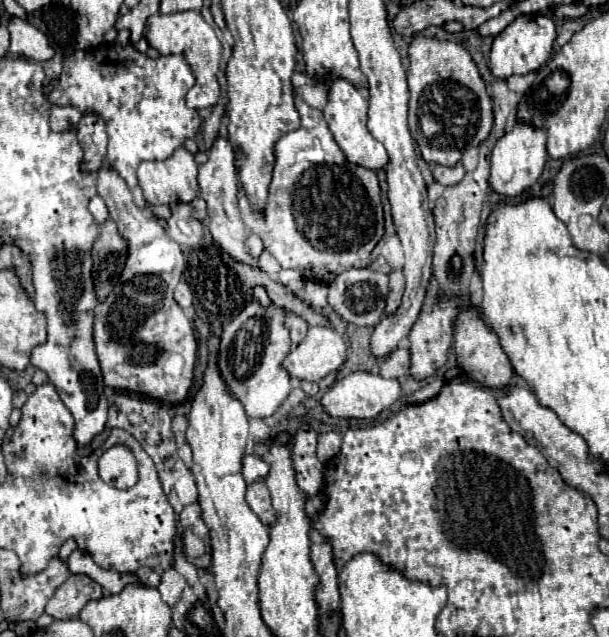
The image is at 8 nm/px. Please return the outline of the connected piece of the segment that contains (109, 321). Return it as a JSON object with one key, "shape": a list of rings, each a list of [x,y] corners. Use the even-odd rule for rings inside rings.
{"shape":[[[103,163],[103,167],[97,171],[97,193],[105,199],[109,215],[117,223],[119,233],[129,241],[129,257],[119,283],[113,287],[109,297],[95,307],[93,335],[97,357],[103,371],[103,381],[111,389],[131,391],[157,399],[161,403],[179,405],[189,395],[189,389],[193,385],[193,369],[197,361],[197,339],[191,321],[185,317],[183,309],[173,299],[173,289],[179,283],[185,269],[185,257],[181,253],[181,247],[175,241],[171,241],[171,237],[157,223],[157,219],[153,219],[149,211],[143,211],[133,203],[133,195],[127,189],[127,183],[107,163]]]}

